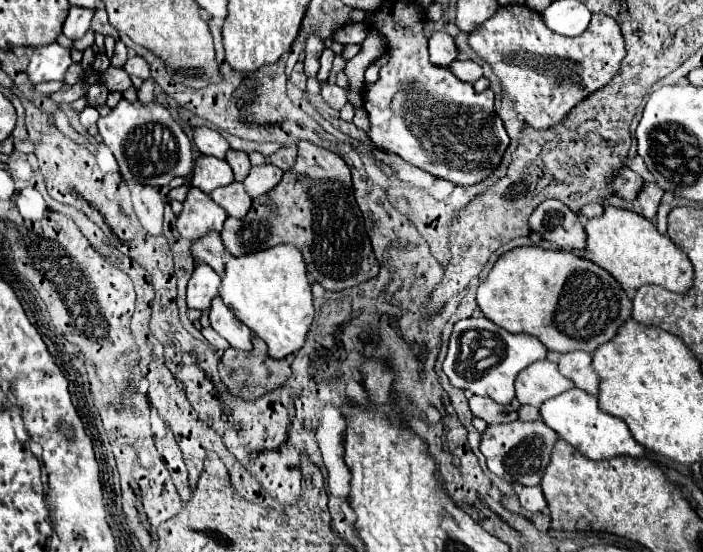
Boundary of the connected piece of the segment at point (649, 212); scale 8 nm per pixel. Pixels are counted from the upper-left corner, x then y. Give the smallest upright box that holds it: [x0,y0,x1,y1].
[636,181,664,219]

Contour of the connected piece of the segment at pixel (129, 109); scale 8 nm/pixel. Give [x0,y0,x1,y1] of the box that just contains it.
[98,99,192,187]

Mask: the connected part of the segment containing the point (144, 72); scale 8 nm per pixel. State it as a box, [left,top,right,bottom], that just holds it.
[122,55,152,81]

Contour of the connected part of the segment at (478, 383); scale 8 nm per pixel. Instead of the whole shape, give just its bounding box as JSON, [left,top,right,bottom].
[442,317,548,405]

